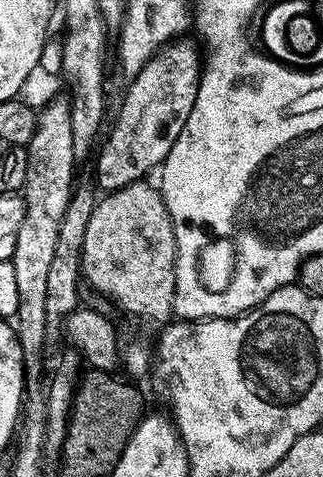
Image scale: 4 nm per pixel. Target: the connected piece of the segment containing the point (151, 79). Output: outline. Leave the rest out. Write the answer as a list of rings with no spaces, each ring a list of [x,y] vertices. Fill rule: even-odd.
[[[182,36],[168,46],[162,46],[128,83],[125,99],[113,122],[113,131],[106,142],[104,139],[100,143],[95,154],[96,185],[101,185],[102,191],[118,190],[132,182],[142,181],[152,170],[154,173],[164,162],[167,152],[171,152],[171,144],[175,144],[179,132],[183,132],[183,124],[187,124],[187,116],[191,116],[195,104],[197,83],[203,69],[202,51],[200,54],[196,44],[187,39]]]

